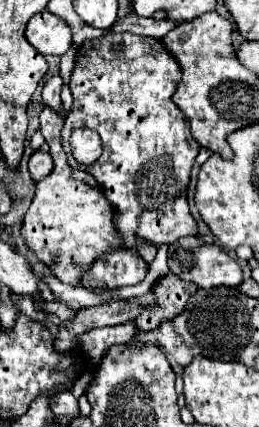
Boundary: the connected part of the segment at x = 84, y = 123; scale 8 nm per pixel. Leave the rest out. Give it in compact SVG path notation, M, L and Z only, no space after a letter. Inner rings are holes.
M126 32L114 38L86 40L78 48L70 80L74 102L60 132L62 148L72 168L86 170L98 180L104 198L114 208L114 228L122 238L122 248L106 252L92 262L90 270L80 278L80 286L84 288L134 286L142 282L148 264L136 252L138 240L160 246L172 244L182 236L198 234L196 220L188 208L186 188L200 144L188 130L190 122L172 102L180 78L182 70L178 62L154 38L140 38ZM114 44L122 44L124 48L114 52ZM74 128L96 130L102 138L102 158L92 166L80 166L70 154L68 140Z

